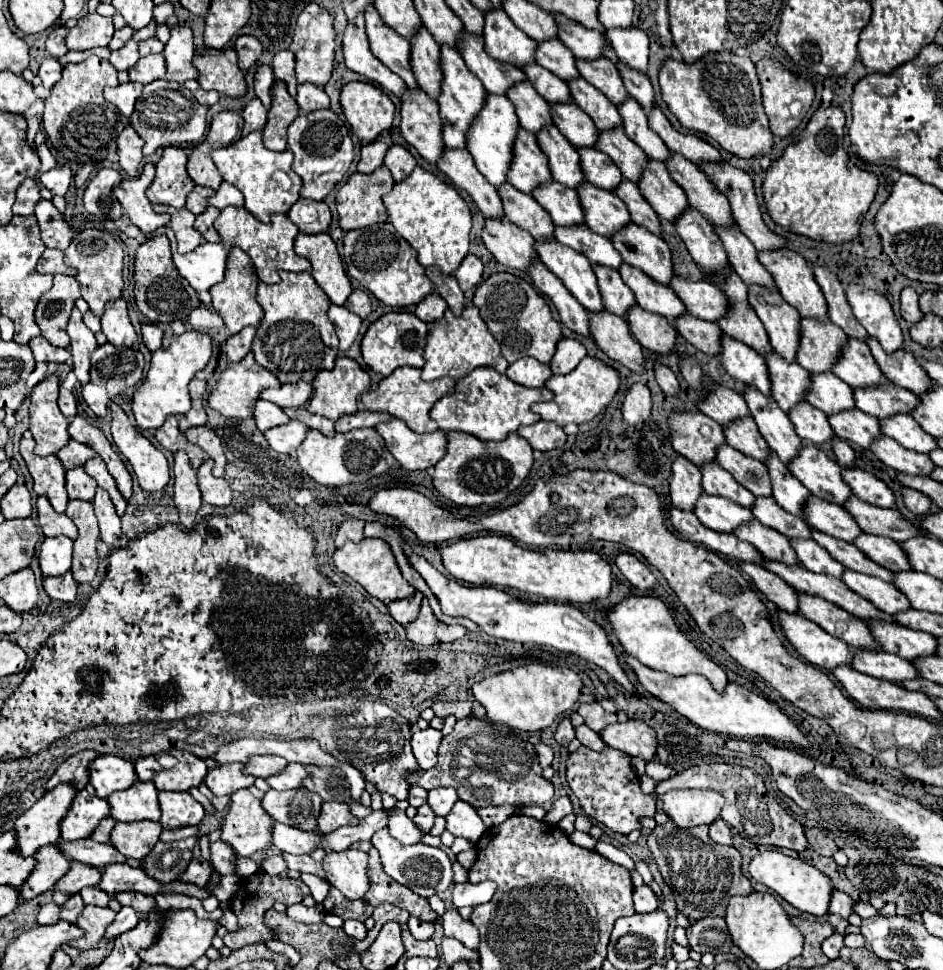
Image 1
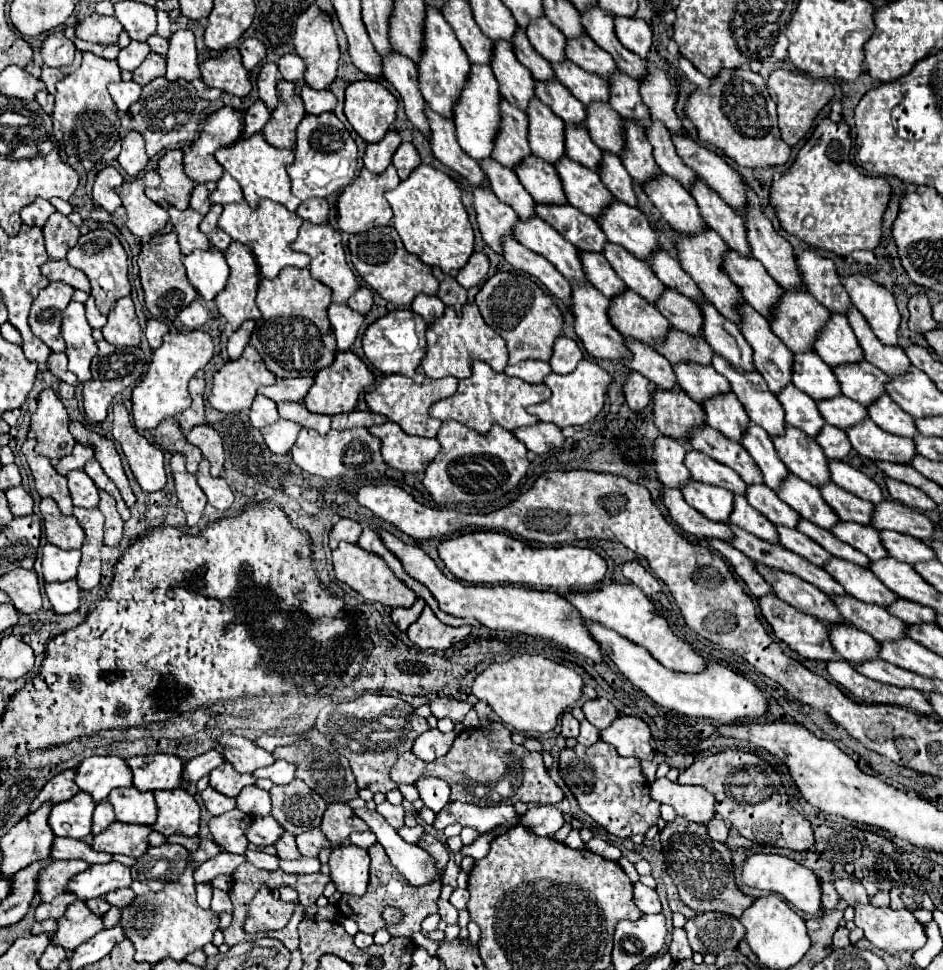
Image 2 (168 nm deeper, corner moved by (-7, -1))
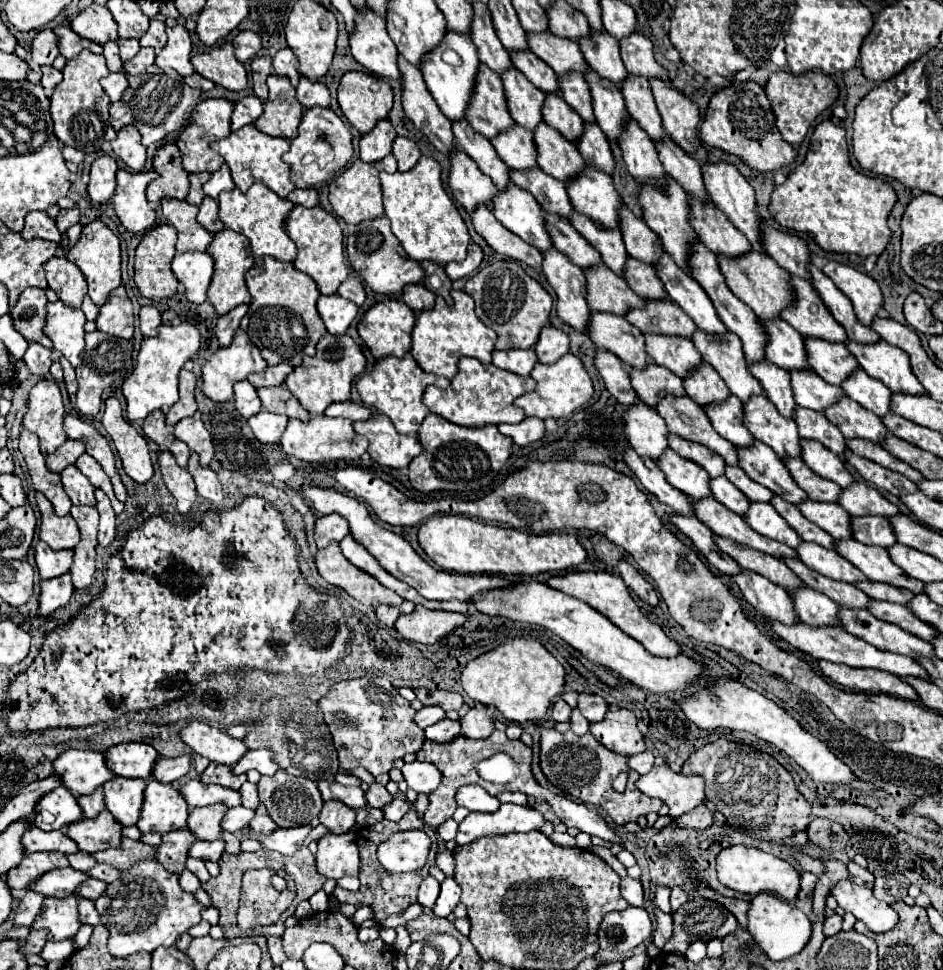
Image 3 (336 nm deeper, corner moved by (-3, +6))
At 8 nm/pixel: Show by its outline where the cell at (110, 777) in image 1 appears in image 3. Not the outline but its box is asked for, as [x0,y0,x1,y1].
[53,749,113,797]

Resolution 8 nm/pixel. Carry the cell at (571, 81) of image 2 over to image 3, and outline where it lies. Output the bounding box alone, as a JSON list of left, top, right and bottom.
[527,31,587,75]

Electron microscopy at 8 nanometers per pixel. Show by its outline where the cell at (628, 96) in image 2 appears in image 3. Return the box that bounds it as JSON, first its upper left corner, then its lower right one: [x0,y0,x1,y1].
[579,31,627,85]

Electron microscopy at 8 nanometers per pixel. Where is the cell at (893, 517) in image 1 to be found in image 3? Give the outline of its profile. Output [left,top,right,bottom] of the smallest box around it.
[783,457,841,501]

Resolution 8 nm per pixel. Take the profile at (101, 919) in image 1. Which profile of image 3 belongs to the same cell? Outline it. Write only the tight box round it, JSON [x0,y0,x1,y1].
[33,897,79,941]

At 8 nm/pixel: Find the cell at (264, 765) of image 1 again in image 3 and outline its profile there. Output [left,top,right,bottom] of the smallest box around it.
[179,721,247,765]

